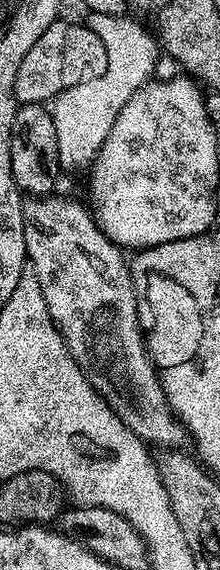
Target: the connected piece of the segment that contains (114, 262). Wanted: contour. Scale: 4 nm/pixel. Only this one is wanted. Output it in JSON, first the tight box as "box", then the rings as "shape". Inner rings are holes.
{"box":[22,196,188,451],"shape":[[[58,196],[30,197],[22,208],[28,265],[40,279],[52,319],[92,387],[109,403],[110,409],[120,415],[123,423],[147,446],[159,445],[162,451],[181,450],[185,446],[182,444],[188,441],[186,426],[168,403],[161,376],[146,348],[127,254],[104,236],[87,206]]]}

